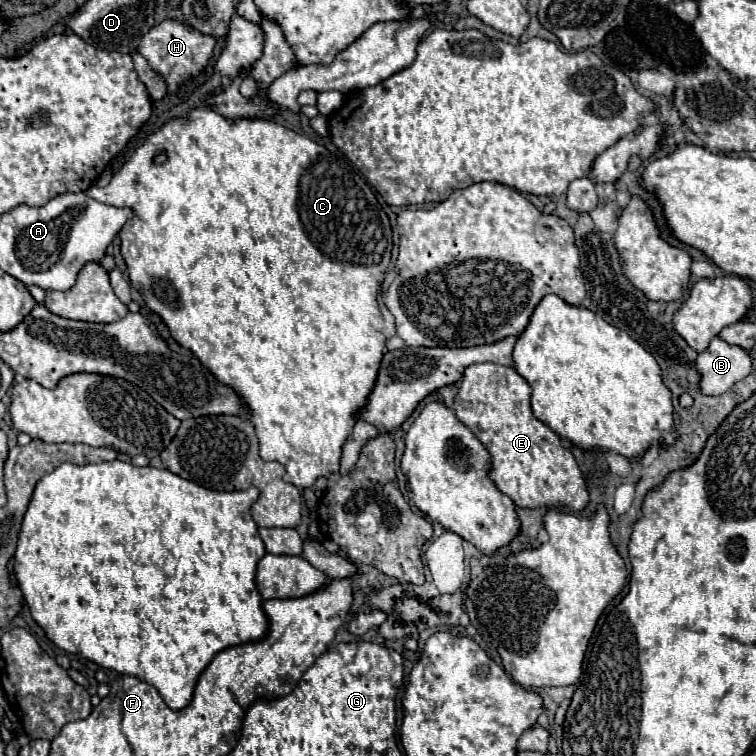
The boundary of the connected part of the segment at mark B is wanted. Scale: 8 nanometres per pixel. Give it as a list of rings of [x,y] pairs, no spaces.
[[[718,337],[710,341],[708,349],[702,351],[694,363],[700,373],[700,391],[704,395],[722,395],[752,371],[748,353]]]

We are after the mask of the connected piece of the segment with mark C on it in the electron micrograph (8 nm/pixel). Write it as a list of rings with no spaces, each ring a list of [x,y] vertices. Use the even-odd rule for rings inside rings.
[[[202,105],[202,107],[190,109],[190,111],[188,111],[186,115],[182,115],[182,117],[176,117],[176,119],[170,119],[168,123],[164,123],[156,133],[152,133],[152,135],[134,151],[134,155],[122,165],[122,169],[116,171],[116,173],[112,175],[112,181],[110,181],[106,187],[90,187],[86,193],[88,193],[92,199],[102,201],[102,203],[106,203],[106,205],[128,207],[128,209],[134,211],[134,217],[132,217],[132,219],[122,227],[122,231],[120,231],[120,243],[122,243],[122,245],[120,245],[120,253],[122,253],[122,257],[124,257],[124,263],[126,263],[126,269],[128,269],[128,277],[130,277],[132,287],[142,295],[144,303],[146,303],[146,305],[166,323],[166,327],[170,329],[172,339],[174,339],[176,343],[180,343],[182,347],[190,349],[190,351],[192,351],[192,353],[194,353],[194,355],[196,355],[196,357],[216,375],[218,381],[222,381],[224,385],[230,385],[230,387],[232,387],[234,391],[238,391],[238,395],[246,401],[246,405],[248,405],[248,409],[250,409],[250,421],[254,423],[256,435],[258,435],[258,441],[260,441],[260,457],[262,457],[264,461],[278,461],[278,463],[282,463],[284,469],[286,469],[284,481],[286,481],[286,483],[292,483],[292,485],[296,485],[296,487],[302,487],[302,489],[310,489],[318,477],[328,477],[328,475],[336,473],[336,471],[338,471],[338,463],[340,463],[342,443],[344,443],[346,437],[350,435],[350,429],[352,429],[354,423],[356,423],[356,413],[358,413],[358,409],[366,403],[366,397],[368,397],[370,389],[374,387],[374,381],[376,381],[376,375],[378,375],[378,367],[380,367],[380,359],[382,359],[382,355],[384,355],[384,343],[386,343],[388,337],[394,335],[394,317],[392,317],[390,311],[386,309],[386,305],[384,305],[384,301],[382,301],[382,295],[380,295],[380,285],[382,285],[384,273],[386,273],[386,269],[388,269],[388,265],[390,265],[392,231],[390,231],[390,221],[388,221],[386,213],[384,213],[382,207],[378,205],[376,195],[374,195],[374,191],[368,187],[368,183],[366,183],[366,179],[362,177],[362,173],[358,173],[358,169],[356,169],[350,161],[346,161],[342,155],[330,153],[324,145],[320,145],[320,143],[312,141],[310,137],[300,135],[300,133],[296,133],[296,131],[292,131],[292,129],[288,129],[288,127],[284,127],[284,125],[272,121],[272,119],[262,119],[262,117],[240,117],[240,119],[236,119],[236,121],[230,123],[224,115],[220,115],[220,113],[212,111],[210,107]],[[160,153],[166,155],[166,161],[164,161],[164,163],[154,163],[156,155],[160,155]]]

